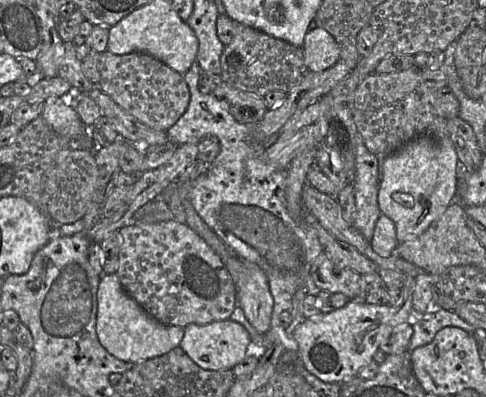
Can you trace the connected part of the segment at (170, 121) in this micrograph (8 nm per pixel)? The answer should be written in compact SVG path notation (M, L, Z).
M106 50L99 54L99 72L99 88L124 111L156 131L167 132L189 105L190 91L183 75L147 53L115 55Z

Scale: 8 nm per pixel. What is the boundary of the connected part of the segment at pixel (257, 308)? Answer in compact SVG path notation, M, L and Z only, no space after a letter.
M188 197L183 198L182 206L186 214L185 224L200 236L220 257L235 284L238 305L243 309L246 318L255 330L260 334L265 335L270 329L274 306L273 296L270 292L268 278L265 272L258 265L235 255L199 217Z

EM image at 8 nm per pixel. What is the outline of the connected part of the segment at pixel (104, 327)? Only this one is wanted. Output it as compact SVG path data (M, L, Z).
M103 274L97 290L96 333L101 345L111 355L128 364L135 364L179 347L184 327L157 321L124 290L116 274Z

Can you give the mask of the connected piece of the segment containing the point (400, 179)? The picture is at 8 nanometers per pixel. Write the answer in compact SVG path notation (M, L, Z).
M449 135L433 139L418 136L384 158L383 176L380 182L378 203L382 214L395 224L399 244L414 240L438 220L455 200L458 179L458 157Z

